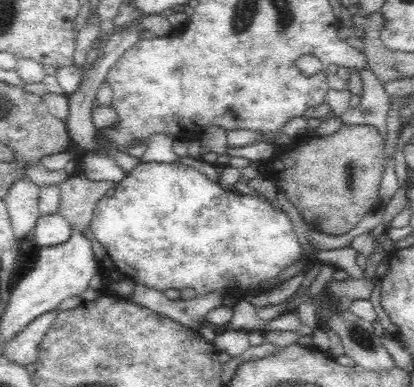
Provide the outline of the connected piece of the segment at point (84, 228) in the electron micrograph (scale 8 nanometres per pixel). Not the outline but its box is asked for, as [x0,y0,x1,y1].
[57,176,116,261]

